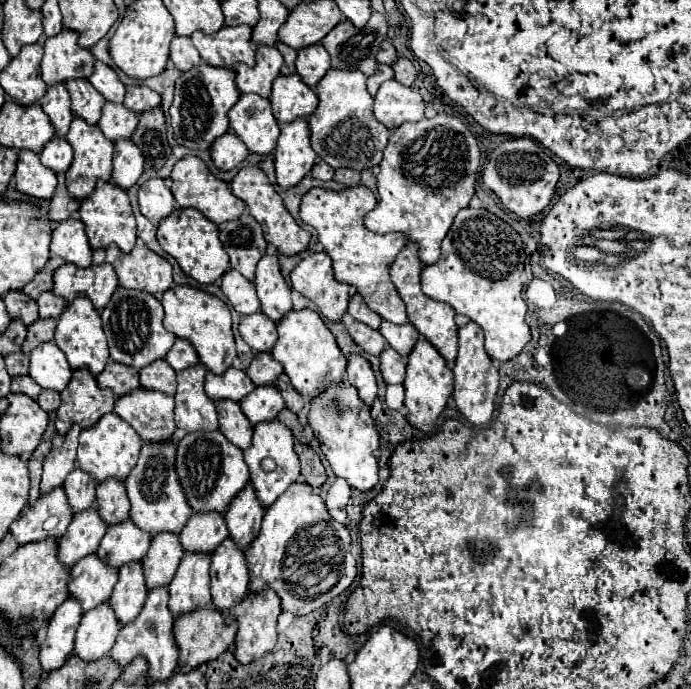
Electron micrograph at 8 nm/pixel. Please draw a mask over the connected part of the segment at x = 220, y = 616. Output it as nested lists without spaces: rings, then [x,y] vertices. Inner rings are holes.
[[[209,603],[203,609],[197,609],[195,613],[187,613],[175,621],[175,645],[179,649],[179,671],[189,673],[191,669],[197,669],[213,659],[217,659],[223,651],[227,651],[237,635],[237,623],[225,623],[225,613],[217,613],[217,609]]]

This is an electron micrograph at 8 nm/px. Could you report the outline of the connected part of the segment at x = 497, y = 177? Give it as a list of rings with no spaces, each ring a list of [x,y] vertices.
[[[507,139],[493,149],[481,179],[483,185],[499,197],[503,209],[525,219],[541,213],[549,205],[559,179],[559,167],[533,139]]]

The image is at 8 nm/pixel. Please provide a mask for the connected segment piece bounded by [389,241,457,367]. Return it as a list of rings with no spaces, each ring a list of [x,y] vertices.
[[[407,243],[403,247],[403,251],[397,255],[397,259],[393,261],[391,269],[389,269],[391,281],[397,289],[397,293],[401,295],[405,307],[407,307],[407,317],[409,323],[419,331],[419,335],[423,335],[427,341],[433,343],[435,349],[439,349],[439,355],[445,359],[445,363],[449,367],[455,365],[455,357],[457,357],[457,325],[455,325],[455,311],[445,305],[445,303],[437,303],[429,297],[423,295],[421,285],[419,285],[419,275],[421,275],[421,261],[419,261],[419,247],[415,243]]]

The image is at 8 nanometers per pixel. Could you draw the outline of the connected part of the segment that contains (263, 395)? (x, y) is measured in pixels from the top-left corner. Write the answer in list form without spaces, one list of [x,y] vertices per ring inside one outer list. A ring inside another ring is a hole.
[[[267,385],[255,387],[255,391],[249,393],[249,397],[245,397],[245,401],[241,401],[239,405],[249,423],[259,425],[263,421],[273,421],[277,413],[285,407],[285,401],[273,385]]]

